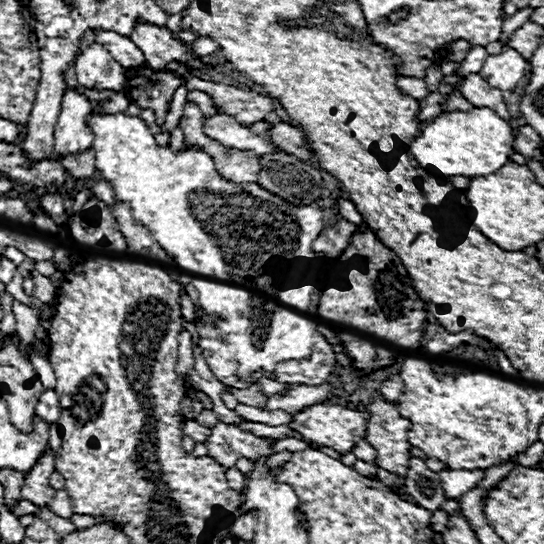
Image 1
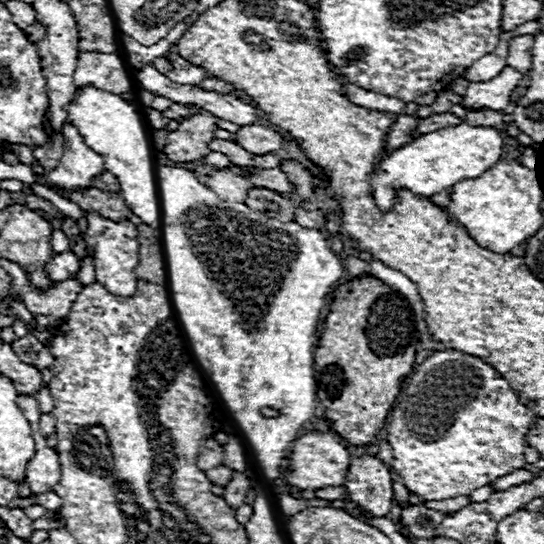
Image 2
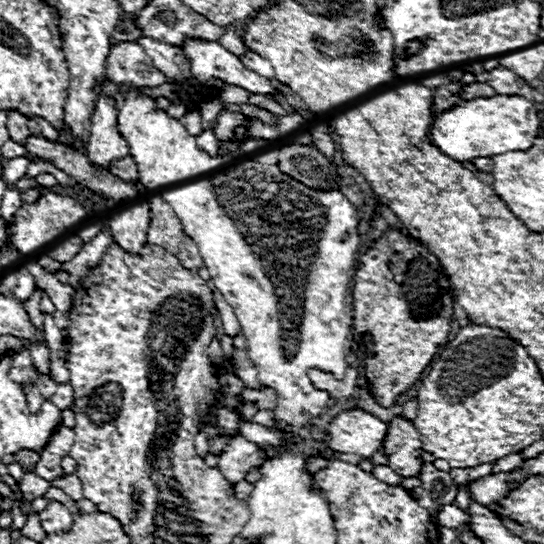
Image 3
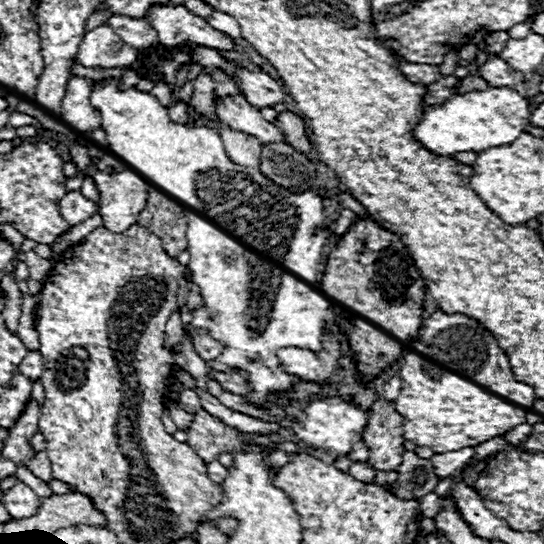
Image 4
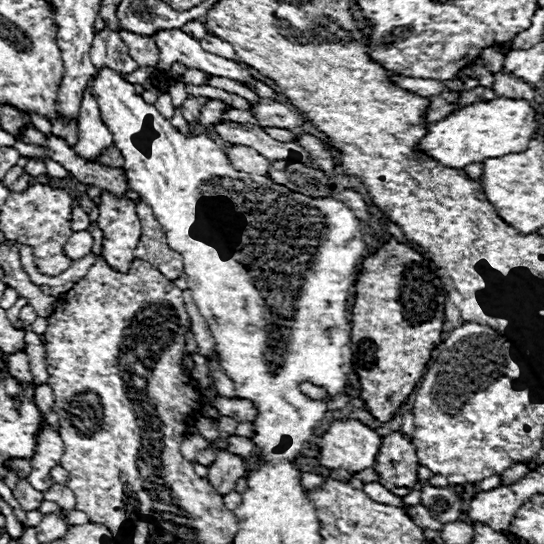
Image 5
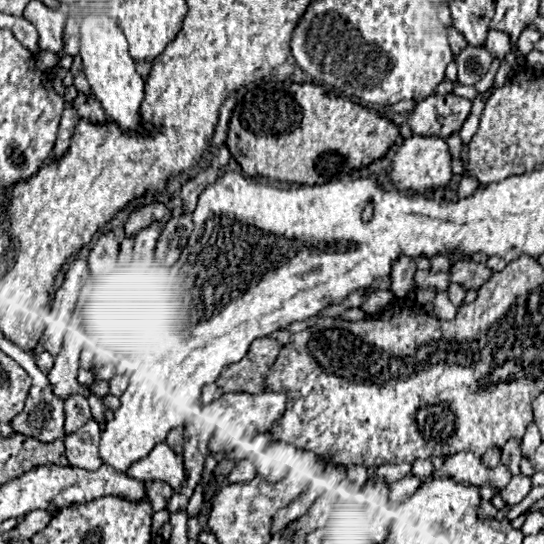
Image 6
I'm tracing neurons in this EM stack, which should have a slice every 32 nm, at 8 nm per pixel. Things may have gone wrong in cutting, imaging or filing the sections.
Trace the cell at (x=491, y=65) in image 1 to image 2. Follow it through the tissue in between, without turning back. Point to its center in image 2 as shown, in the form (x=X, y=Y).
(x=497, y=94)

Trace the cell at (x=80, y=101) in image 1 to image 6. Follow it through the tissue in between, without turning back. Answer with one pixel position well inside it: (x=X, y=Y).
(x=162, y=464)

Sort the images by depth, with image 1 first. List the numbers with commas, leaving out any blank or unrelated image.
1, 4, 3, 5, 6, 2

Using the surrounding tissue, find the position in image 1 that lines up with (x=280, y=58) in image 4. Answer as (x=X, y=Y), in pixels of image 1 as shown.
(x=271, y=74)

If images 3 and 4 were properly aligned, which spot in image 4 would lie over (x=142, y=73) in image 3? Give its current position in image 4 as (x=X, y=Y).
(x=113, y=52)

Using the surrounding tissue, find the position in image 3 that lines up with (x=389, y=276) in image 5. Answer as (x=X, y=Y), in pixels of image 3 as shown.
(x=391, y=274)

